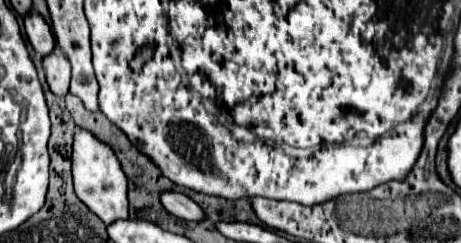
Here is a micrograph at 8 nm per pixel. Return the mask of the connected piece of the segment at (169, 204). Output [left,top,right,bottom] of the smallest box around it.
[161,191,203,221]

